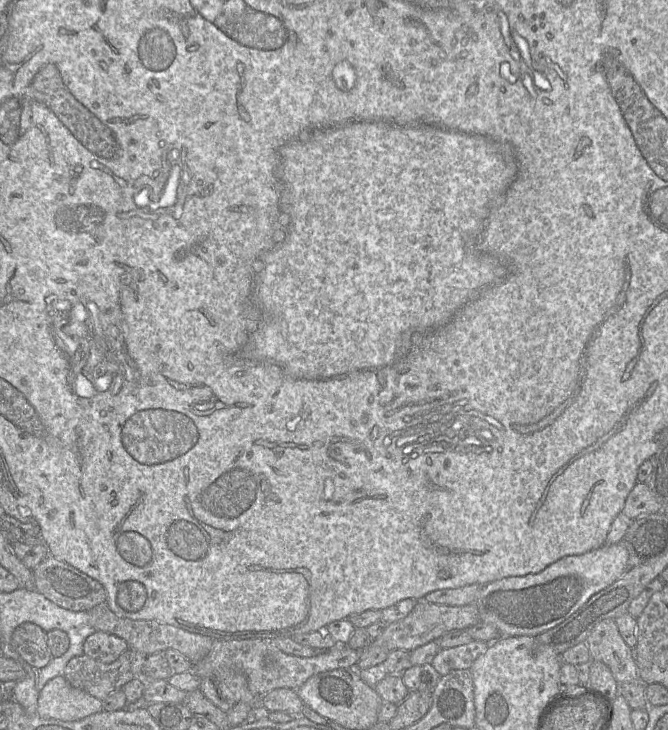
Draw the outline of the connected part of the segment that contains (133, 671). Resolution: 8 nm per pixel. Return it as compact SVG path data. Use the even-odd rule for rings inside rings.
M128 648L112 663L106 664L85 654L73 657L63 677L73 687L103 701L136 677L143 677L145 654Z

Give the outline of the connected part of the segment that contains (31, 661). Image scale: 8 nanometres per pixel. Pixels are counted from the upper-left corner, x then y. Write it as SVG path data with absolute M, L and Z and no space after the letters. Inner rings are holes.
M23 622L14 629L10 646L34 669L46 666L52 659L46 645L46 632L32 622Z

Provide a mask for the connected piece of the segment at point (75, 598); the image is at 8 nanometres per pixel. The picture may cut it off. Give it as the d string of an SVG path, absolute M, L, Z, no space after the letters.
M50 555L32 570L32 575L34 577L34 588L51 602L64 609L89 611L106 601L106 591L100 582Z

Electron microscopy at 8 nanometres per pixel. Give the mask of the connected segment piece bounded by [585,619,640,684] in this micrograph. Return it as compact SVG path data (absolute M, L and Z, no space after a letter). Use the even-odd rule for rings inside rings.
M613 619L599 622L585 642L592 660L607 665L619 684L640 681L631 648L623 640Z

